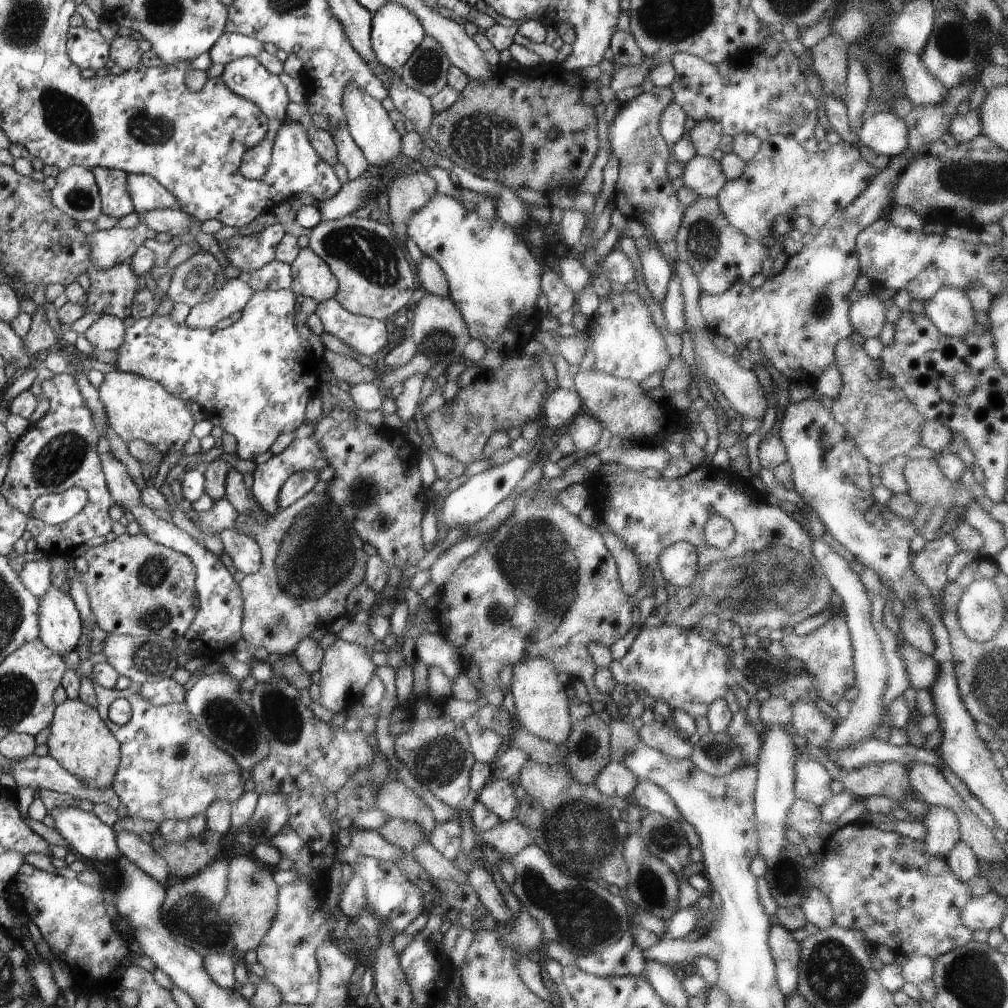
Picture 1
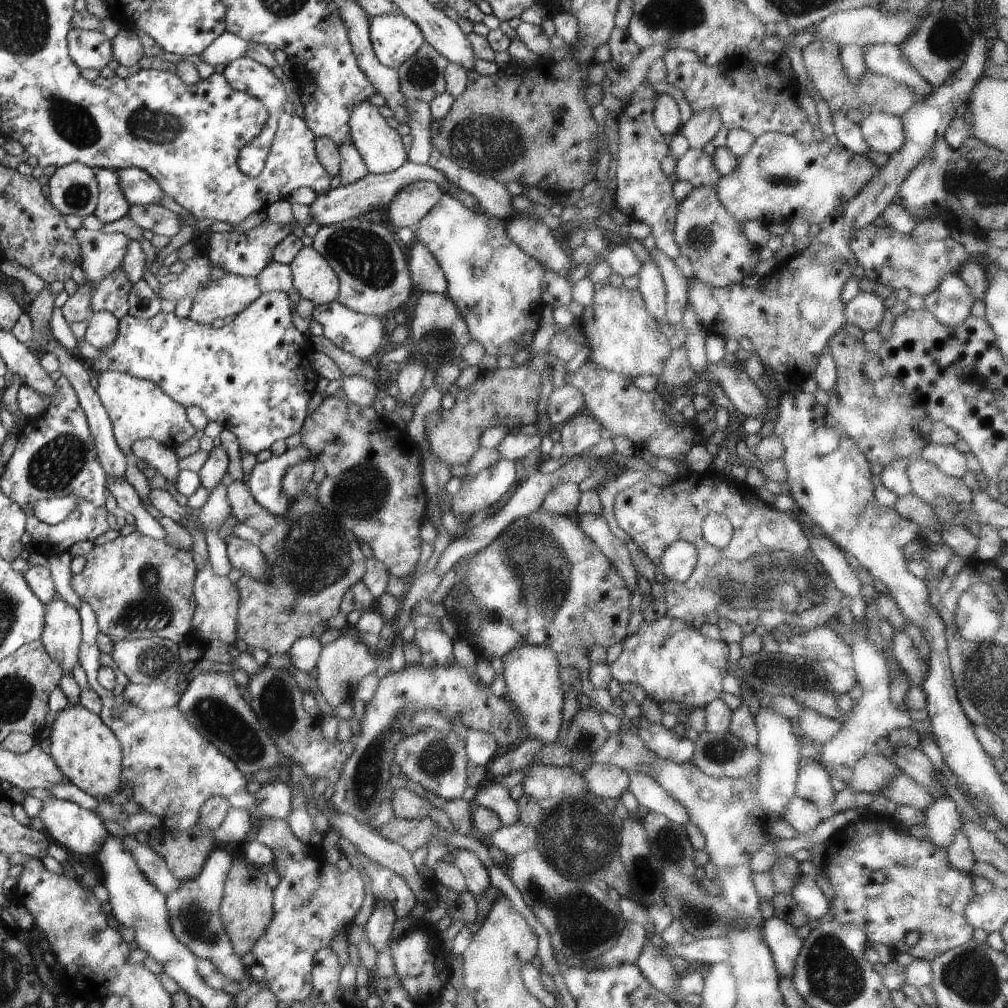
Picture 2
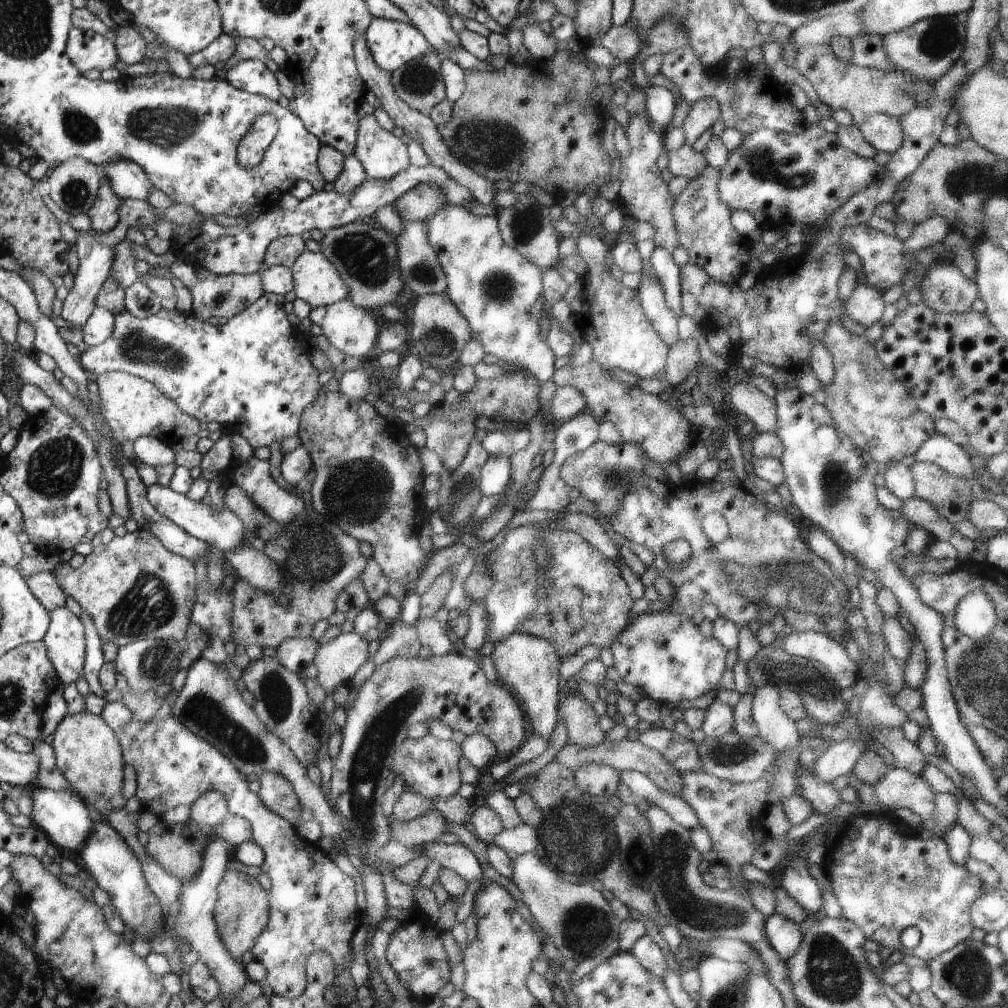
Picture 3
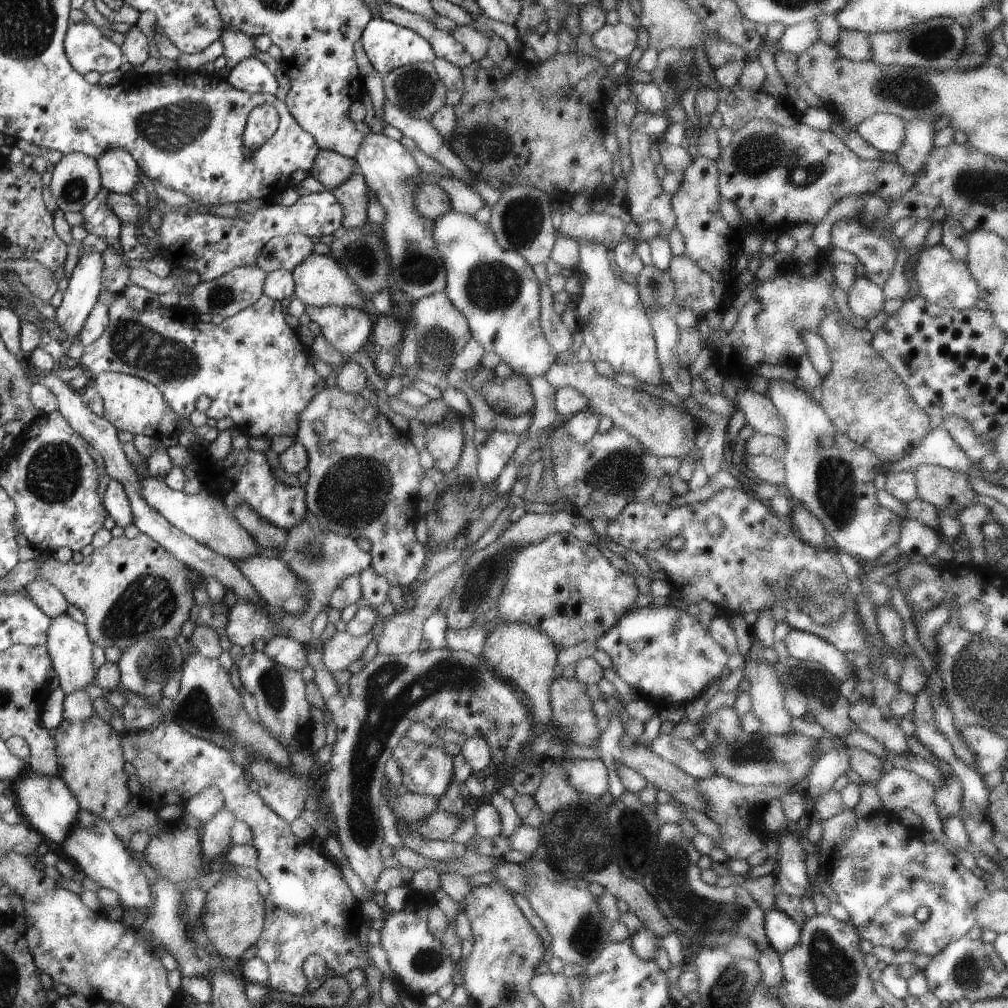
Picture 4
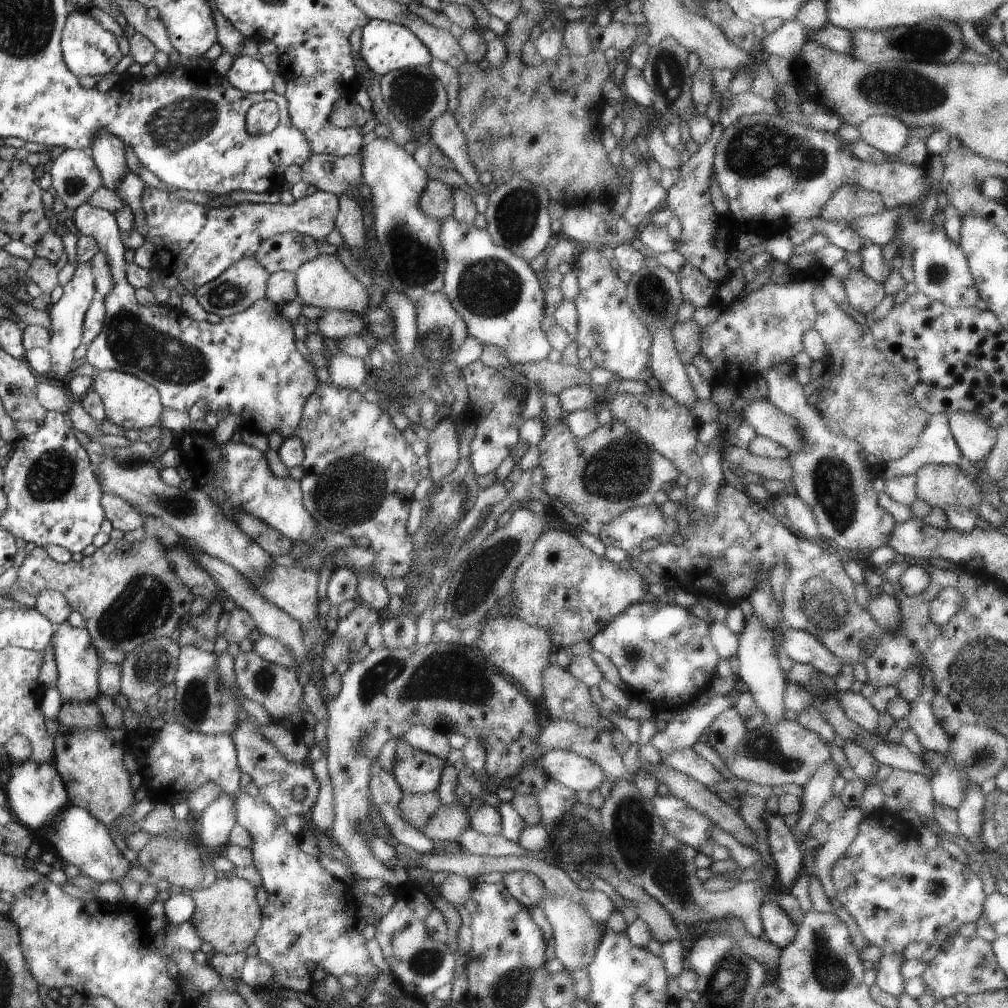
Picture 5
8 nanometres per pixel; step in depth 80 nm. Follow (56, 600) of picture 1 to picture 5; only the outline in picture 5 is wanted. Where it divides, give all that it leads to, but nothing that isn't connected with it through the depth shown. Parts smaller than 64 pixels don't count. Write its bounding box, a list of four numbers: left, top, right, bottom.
[53,621,102,703]

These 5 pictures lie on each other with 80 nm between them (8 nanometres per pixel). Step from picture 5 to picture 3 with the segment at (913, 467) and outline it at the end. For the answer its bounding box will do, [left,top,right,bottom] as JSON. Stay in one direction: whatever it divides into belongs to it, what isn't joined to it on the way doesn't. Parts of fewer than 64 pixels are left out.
[915,432,974,478]

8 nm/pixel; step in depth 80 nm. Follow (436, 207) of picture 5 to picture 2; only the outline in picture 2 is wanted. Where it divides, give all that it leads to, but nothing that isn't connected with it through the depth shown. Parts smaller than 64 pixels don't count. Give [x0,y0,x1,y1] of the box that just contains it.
[387,182,444,228]

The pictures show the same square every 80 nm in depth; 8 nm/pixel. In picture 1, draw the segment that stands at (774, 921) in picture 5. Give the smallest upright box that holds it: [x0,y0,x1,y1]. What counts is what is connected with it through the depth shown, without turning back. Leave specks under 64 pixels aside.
[769,922,801,998]

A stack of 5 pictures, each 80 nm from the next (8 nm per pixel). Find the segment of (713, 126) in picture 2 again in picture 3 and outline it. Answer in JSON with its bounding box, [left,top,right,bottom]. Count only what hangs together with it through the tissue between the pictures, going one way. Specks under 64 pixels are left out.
[681,97,721,146]

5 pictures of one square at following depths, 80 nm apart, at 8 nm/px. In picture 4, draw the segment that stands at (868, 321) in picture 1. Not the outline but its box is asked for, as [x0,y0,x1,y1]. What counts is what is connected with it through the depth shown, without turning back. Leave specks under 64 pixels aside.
[847,276,886,321]

